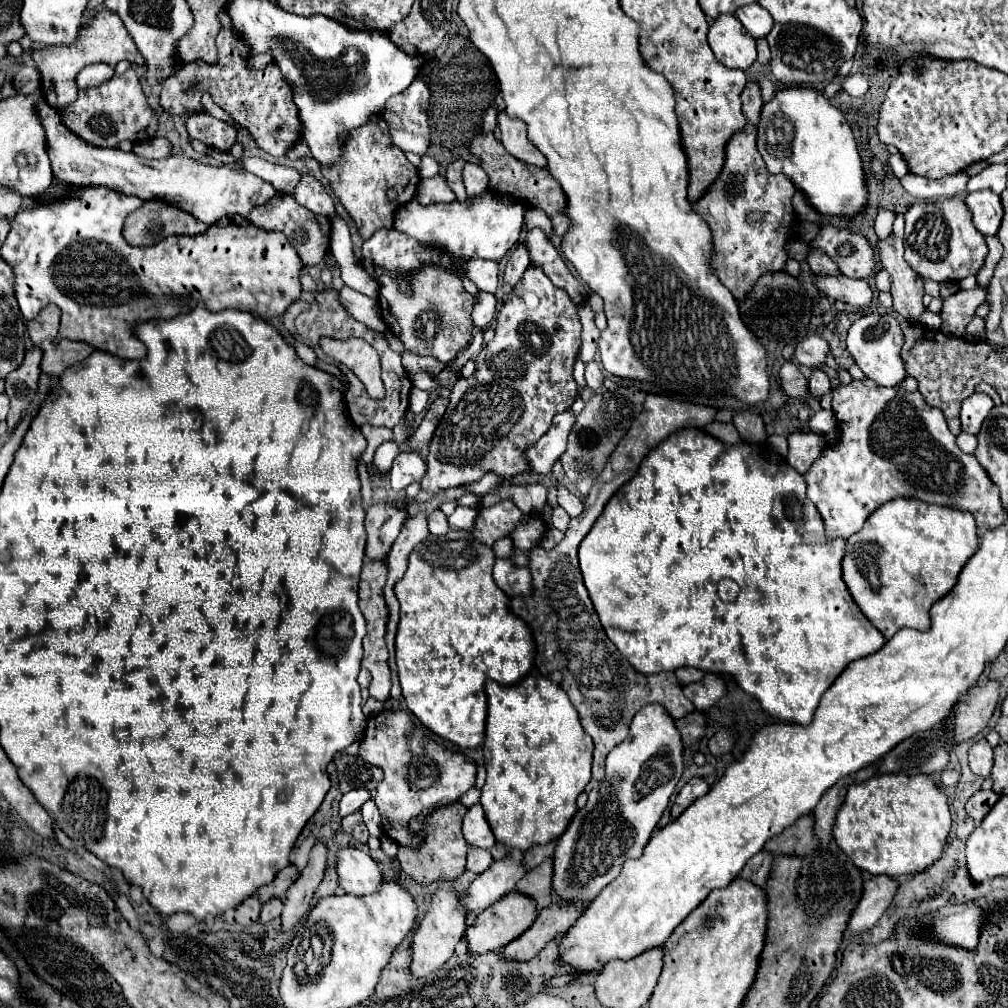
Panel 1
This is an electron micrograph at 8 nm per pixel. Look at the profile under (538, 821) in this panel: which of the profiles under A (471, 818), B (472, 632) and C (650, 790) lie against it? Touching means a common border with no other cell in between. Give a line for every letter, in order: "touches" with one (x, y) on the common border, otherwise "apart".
A: touches (488, 821)
B: touches (486, 703)
C: touches (567, 826)

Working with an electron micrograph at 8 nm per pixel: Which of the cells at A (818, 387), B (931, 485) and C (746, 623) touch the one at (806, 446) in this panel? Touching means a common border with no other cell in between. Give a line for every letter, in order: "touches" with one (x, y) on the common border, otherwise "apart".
A: apart
B: touches (817, 460)
C: touches (793, 468)

